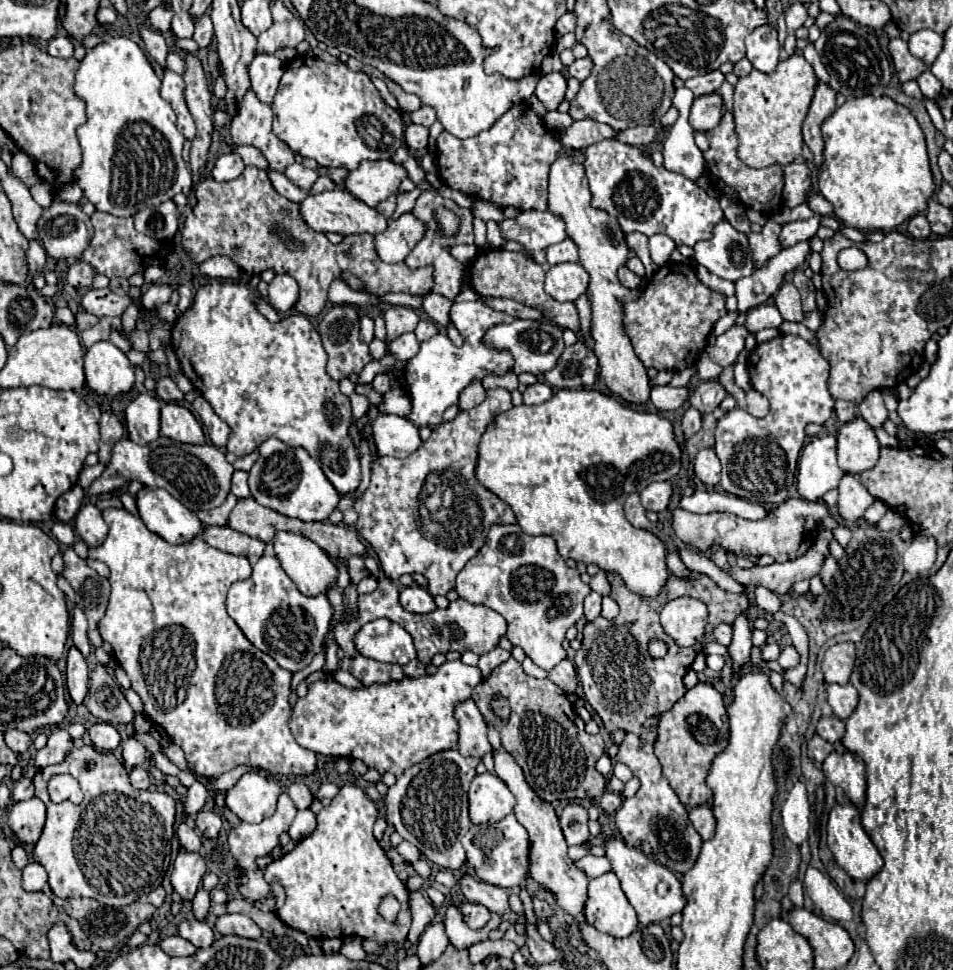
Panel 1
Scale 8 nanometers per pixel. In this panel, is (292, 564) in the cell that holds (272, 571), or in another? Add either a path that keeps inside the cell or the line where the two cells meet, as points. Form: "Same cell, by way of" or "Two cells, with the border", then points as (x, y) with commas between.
Two cells, with the border (272, 553), (279, 559), (283, 570), (291, 578), (293, 584), (305, 596), (317, 596), (317, 594), (326, 593)

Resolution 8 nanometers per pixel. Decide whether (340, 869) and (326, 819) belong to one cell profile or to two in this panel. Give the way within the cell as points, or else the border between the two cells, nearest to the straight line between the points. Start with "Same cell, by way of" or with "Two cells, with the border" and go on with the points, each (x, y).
Same cell, by way of (341, 868)

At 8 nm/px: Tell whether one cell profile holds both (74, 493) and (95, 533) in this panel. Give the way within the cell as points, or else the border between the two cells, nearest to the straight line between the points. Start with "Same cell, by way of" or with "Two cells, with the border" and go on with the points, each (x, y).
Two cells, with the border (71, 524), (72, 521), (75, 519), (77, 512), (81, 509), (82, 503), (86, 502), (87, 500)

